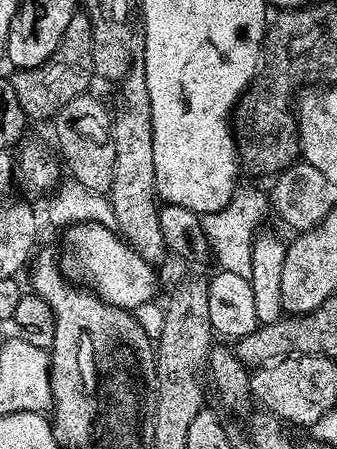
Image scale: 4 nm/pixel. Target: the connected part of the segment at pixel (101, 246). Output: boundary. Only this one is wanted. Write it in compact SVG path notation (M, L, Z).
M87 221L85 225L71 226L67 233L68 249L72 252L76 273L81 277L77 278L103 301L114 307L140 311L140 308L155 295L156 273L152 270L155 268L149 262L143 261L131 246L125 245L109 226Z

